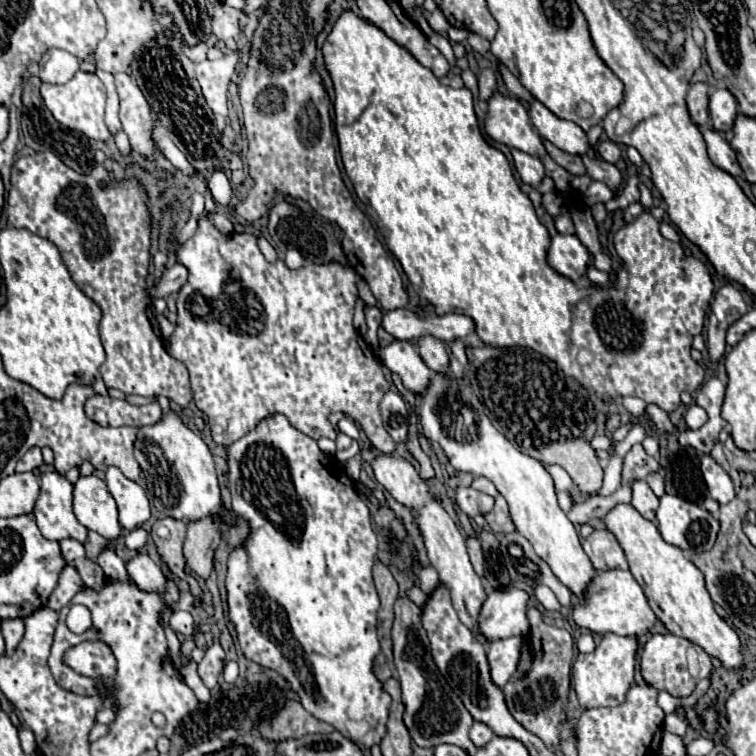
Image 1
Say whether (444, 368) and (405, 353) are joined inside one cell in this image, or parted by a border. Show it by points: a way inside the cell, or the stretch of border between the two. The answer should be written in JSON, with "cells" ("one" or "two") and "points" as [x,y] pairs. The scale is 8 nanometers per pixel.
{"cells":"two","points":[[415,345],[418,348],[418,352],[420,354],[420,357],[422,358],[422,361],[426,363],[426,365],[433,371],[433,373]]}

